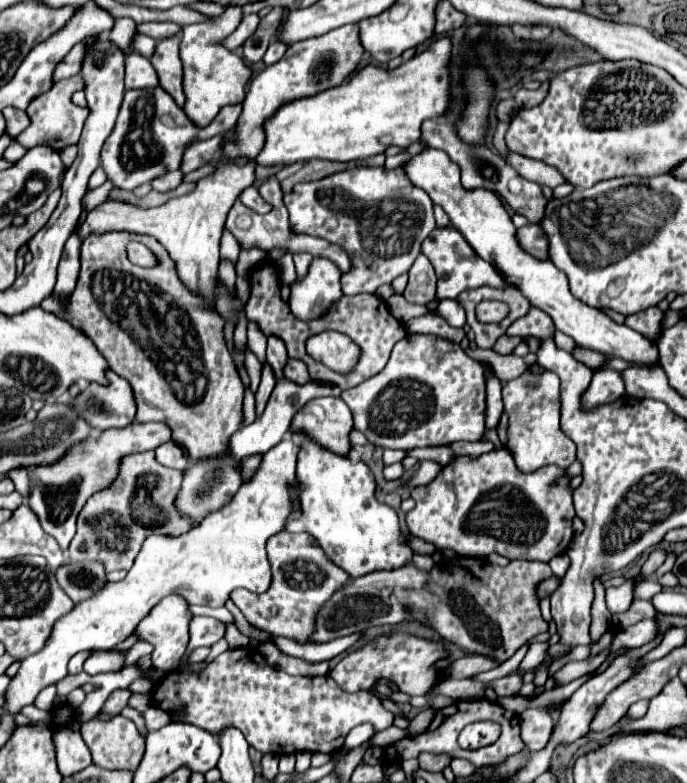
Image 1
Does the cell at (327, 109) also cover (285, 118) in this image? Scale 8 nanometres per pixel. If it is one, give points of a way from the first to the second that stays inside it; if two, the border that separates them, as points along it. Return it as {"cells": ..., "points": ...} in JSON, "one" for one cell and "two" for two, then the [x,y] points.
{"cells":"one","points":[[306,116]]}

